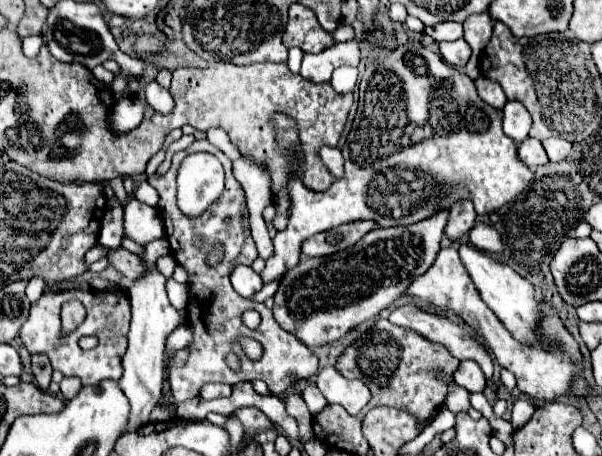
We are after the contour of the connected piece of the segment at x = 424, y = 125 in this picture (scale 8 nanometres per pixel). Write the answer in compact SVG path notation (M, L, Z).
M407 43L407 45L399 45L395 51L391 51L385 59L379 59L375 63L371 63L365 73L363 73L363 79L361 79L361 85L359 85L359 107L357 107L357 115L355 115L355 121L353 125L357 127L351 127L349 131L349 137L343 145L343 157L345 157L345 175L341 179L335 179L331 183L331 187L327 191L311 191L309 187L305 187L305 183L301 181L301 175L303 175L303 163L305 163L305 157L303 157L303 151L301 151L301 141L299 141L299 129L297 129L297 123L295 119L291 119L289 115L285 113L273 113L271 115L271 123L275 127L275 141L279 145L279 149L285 153L287 157L287 163L289 163L289 199L291 199L291 209L289 209L289 223L283 231L277 231L275 239L273 239L273 245L275 245L275 253L267 259L267 265L265 269L261 271L261 277L265 283L281 277L285 271L289 271L291 267L295 267L301 259L301 245L305 239L309 239L311 235L317 235L321 231L329 231L333 227L339 227L343 223L351 223L351 221L359 221L359 219L371 219L371 221L377 221L379 227L395 227L395 225L411 225L411 223L417 223L421 219L427 219L431 217L435 211L443 209L443 207L451 207L453 201L459 201L459 199L471 199L473 205L475 205L475 211L479 215L483 213L493 213L497 211L499 207L503 207L505 203L513 201L531 181L533 181L533 171L519 159L517 155L517 145L503 133L501 129L501 111L499 109L493 109L491 105L487 105L483 99L479 99L477 91L475 91L475 85L473 85L473 79L467 77L465 73L453 69L451 65L443 63L443 59L439 55L435 55L433 51L429 51L427 47L419 45L419 43Z

